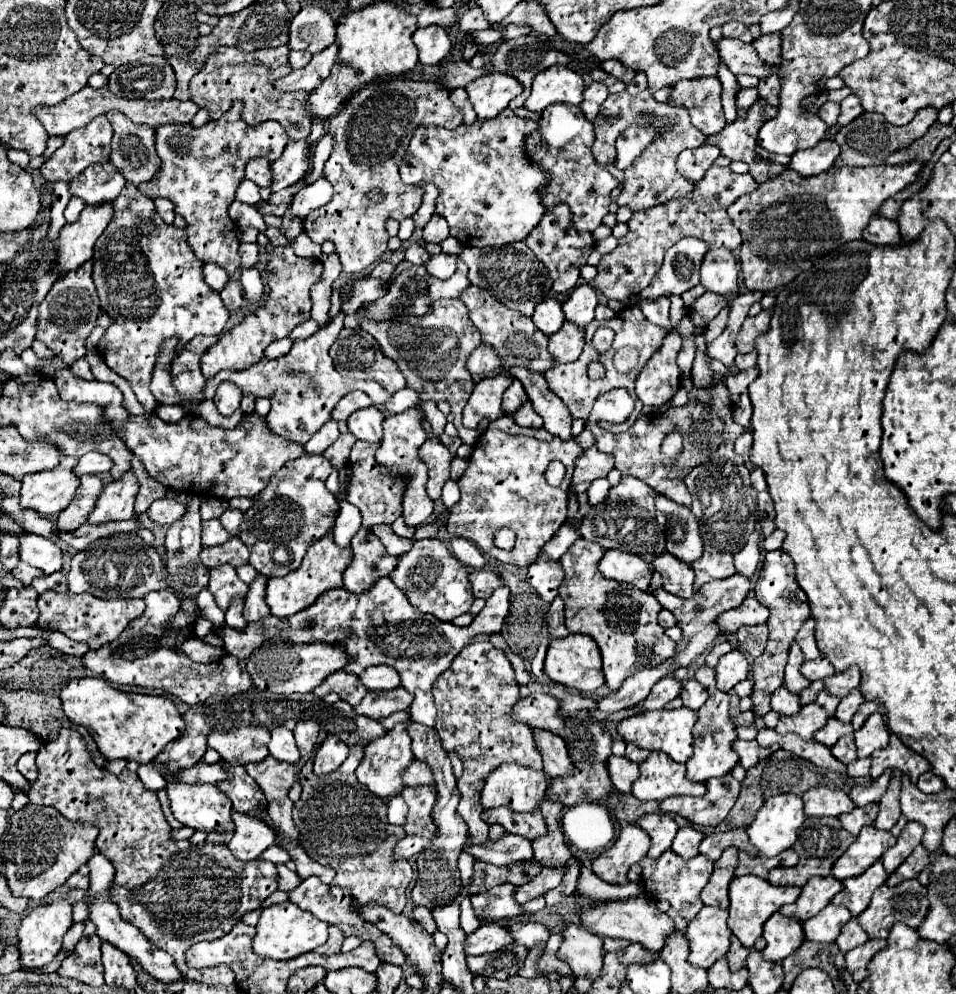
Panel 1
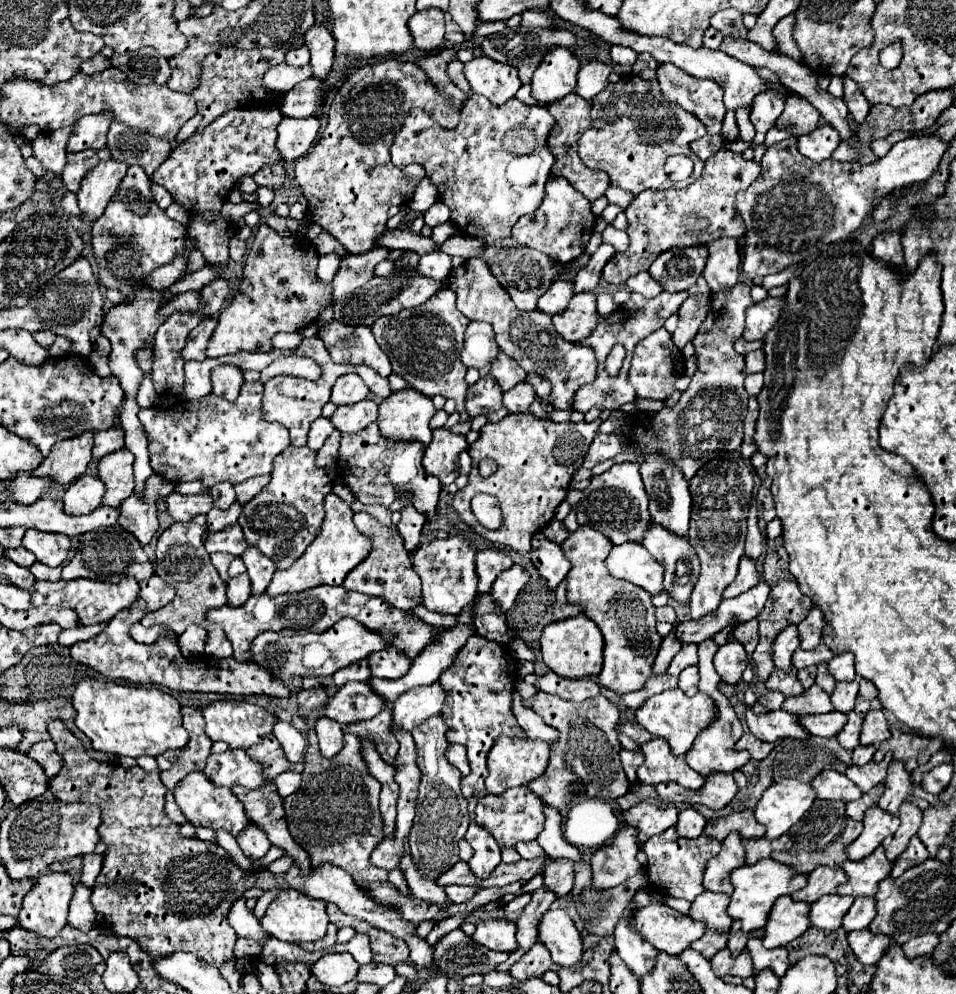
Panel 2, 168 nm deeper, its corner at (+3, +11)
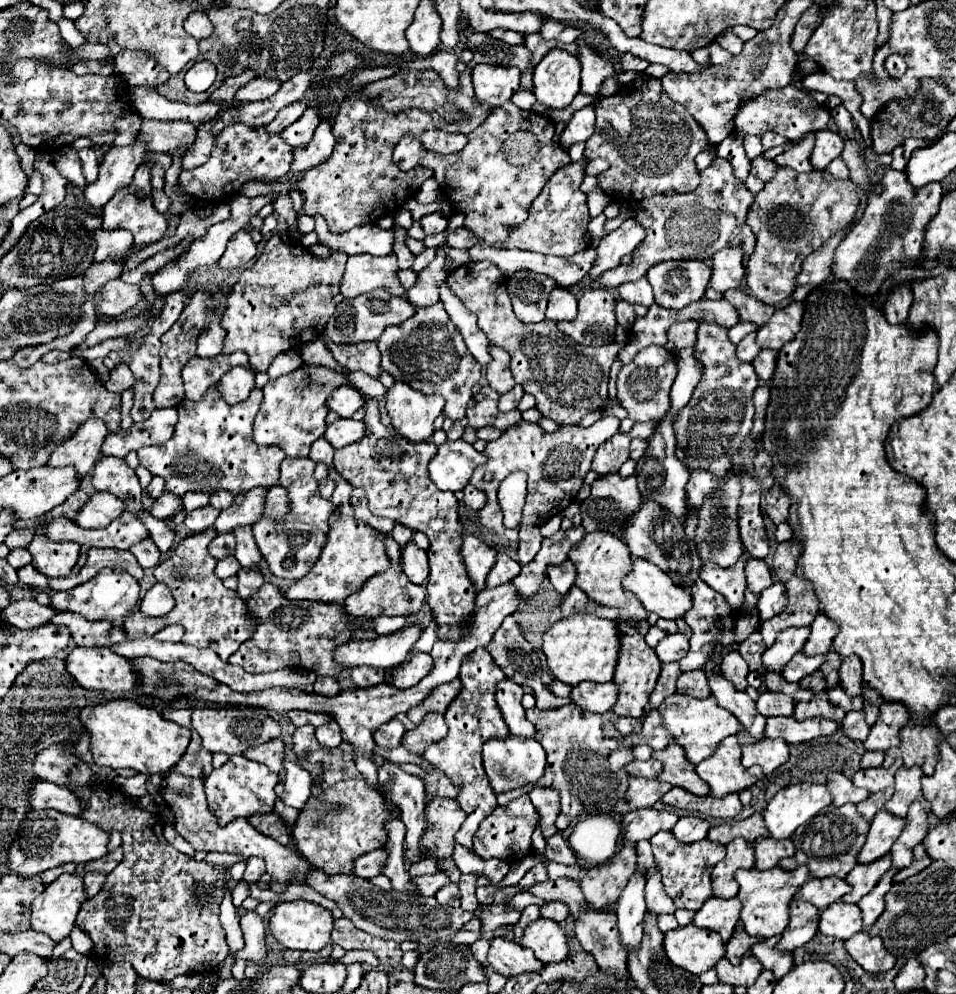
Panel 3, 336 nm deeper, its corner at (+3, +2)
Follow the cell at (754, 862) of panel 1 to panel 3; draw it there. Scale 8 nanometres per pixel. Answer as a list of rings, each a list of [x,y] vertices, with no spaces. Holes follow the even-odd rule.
[[[759,837],[753,843],[753,849],[755,849],[755,867],[759,871],[773,869],[773,867],[777,867],[781,859],[791,857],[795,853],[791,839],[775,840],[771,837],[767,837],[767,839]]]

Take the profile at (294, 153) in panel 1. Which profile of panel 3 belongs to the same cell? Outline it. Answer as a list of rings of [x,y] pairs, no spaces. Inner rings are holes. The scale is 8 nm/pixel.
[[[309,107],[309,109],[303,113],[301,119],[297,119],[293,125],[289,125],[289,127],[281,133],[283,141],[285,141],[289,147],[293,147],[293,149],[309,145],[309,141],[311,141],[311,137],[313,137],[313,131],[315,131],[315,127],[319,125],[319,119],[321,119],[321,117],[319,117],[319,111],[317,111],[315,107]]]

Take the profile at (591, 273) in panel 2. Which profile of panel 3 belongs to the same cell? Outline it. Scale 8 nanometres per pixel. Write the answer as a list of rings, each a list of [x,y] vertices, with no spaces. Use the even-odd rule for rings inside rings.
[[[627,219],[619,229],[605,235],[597,247],[597,259],[589,271],[591,279],[597,279],[601,273],[619,265],[621,257],[633,253],[633,249],[643,241],[645,231],[633,219]]]

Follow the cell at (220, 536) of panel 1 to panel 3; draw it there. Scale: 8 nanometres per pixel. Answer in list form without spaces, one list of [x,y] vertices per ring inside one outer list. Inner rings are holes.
[[[265,487],[251,489],[249,493],[241,493],[235,497],[233,505],[215,521],[217,533],[231,533],[239,525],[253,525],[263,515],[263,501],[265,501]]]

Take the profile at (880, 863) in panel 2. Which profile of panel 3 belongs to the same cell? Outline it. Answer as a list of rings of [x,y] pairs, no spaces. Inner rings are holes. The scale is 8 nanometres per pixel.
[[[883,855],[881,859],[869,863],[869,865],[855,865],[853,871],[845,877],[845,881],[851,885],[851,891],[841,897],[843,903],[859,903],[861,897],[871,893],[879,879],[891,869],[891,855]]]

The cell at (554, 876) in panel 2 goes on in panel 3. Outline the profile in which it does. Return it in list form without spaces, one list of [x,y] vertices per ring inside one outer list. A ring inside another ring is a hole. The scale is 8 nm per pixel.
[[[549,901],[549,903],[545,903],[545,905],[541,907],[541,917],[553,919],[553,921],[557,921],[557,923],[565,921],[567,915],[569,915],[569,909],[567,909],[567,905],[561,903],[561,901]]]

